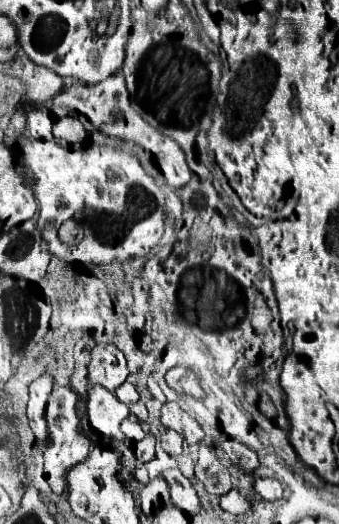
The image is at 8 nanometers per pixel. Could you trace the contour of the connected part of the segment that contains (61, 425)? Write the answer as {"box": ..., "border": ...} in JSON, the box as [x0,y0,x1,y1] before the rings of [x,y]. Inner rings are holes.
{"box":[44,387,92,493],"border":[[[54,387],[48,403],[46,403],[46,425],[48,425],[48,445],[44,449],[44,469],[46,469],[46,479],[52,485],[52,489],[56,493],[64,493],[66,491],[66,471],[84,461],[92,449],[92,441],[84,435],[82,427],[80,427],[80,415],[78,415],[78,395],[72,387]]]}

